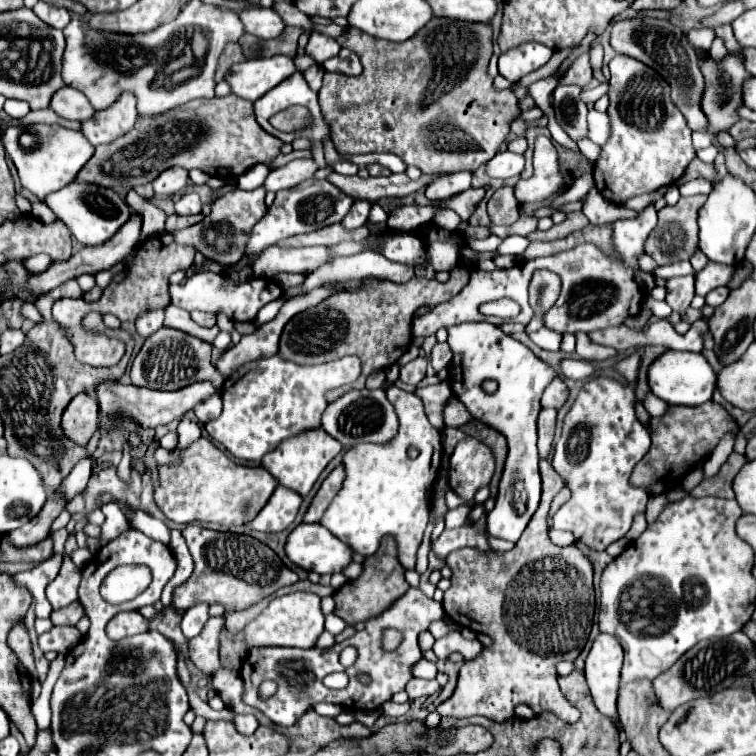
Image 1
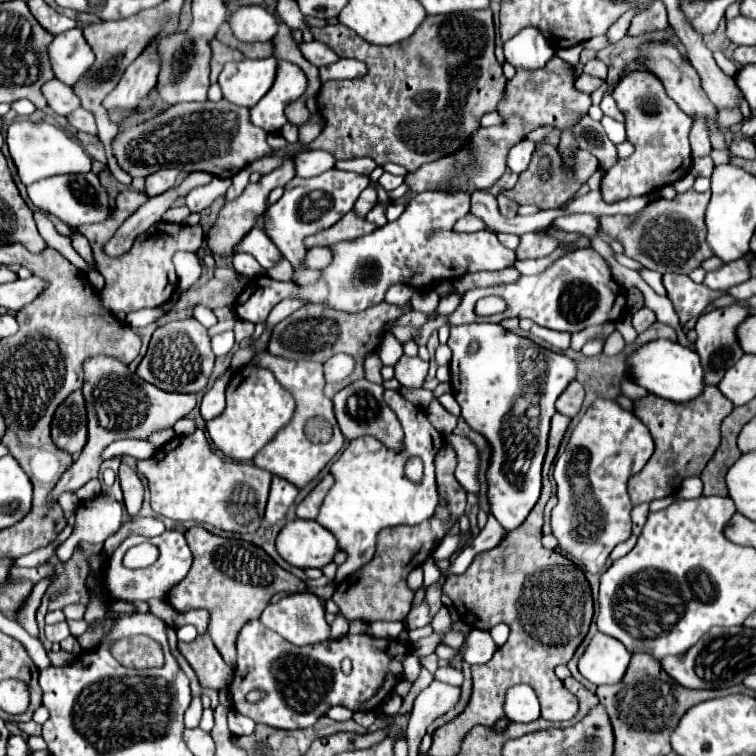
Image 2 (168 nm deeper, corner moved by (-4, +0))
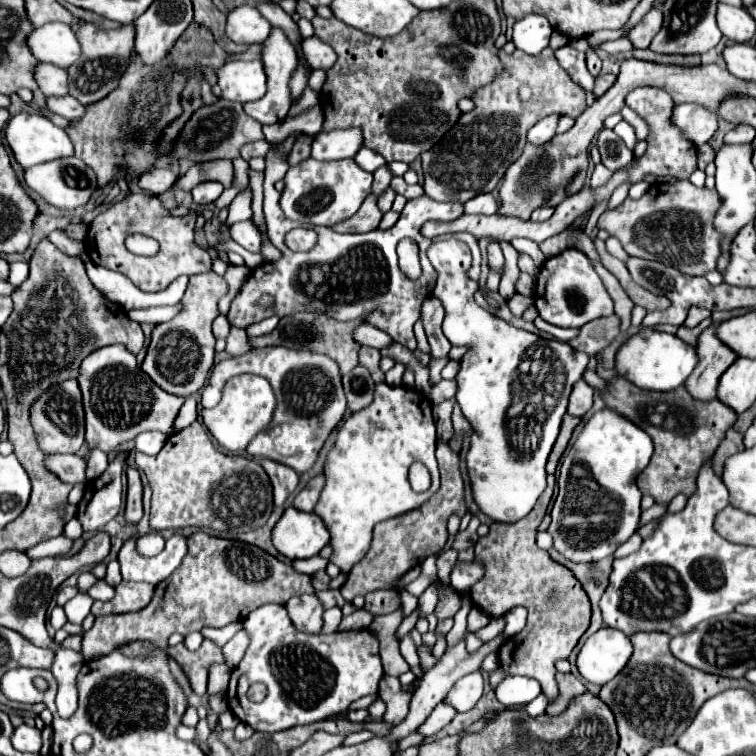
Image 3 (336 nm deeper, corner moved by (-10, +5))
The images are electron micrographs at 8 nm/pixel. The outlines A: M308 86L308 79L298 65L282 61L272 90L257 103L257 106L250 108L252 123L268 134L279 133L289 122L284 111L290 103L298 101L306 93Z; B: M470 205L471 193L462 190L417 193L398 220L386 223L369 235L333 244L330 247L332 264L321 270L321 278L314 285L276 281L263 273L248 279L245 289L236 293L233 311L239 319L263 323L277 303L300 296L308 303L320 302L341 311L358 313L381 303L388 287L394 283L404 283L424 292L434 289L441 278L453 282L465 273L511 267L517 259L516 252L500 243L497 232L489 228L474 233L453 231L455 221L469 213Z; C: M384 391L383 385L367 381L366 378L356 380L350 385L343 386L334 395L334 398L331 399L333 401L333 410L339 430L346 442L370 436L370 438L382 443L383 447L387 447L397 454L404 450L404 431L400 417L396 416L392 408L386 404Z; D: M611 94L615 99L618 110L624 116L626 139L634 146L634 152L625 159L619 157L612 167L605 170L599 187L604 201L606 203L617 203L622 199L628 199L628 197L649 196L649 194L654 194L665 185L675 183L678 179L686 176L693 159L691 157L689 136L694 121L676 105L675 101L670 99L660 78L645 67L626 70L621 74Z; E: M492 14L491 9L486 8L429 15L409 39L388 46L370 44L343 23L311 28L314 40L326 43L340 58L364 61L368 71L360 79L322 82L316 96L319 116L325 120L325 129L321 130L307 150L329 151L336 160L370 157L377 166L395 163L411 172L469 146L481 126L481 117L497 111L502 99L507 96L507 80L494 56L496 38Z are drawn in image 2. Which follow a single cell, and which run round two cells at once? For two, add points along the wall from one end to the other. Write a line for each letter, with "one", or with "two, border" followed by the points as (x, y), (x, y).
A: one
B: one
C: one
D: one
E: one

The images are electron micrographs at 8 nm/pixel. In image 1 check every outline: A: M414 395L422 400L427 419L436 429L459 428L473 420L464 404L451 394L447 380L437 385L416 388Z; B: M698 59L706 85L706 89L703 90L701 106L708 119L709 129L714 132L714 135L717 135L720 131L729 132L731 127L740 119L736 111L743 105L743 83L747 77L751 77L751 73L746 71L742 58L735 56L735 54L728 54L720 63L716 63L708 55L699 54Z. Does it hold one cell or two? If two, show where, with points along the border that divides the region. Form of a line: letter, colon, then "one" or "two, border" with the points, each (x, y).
A: two, border (452, 395), (442, 410), (445, 427)
B: one

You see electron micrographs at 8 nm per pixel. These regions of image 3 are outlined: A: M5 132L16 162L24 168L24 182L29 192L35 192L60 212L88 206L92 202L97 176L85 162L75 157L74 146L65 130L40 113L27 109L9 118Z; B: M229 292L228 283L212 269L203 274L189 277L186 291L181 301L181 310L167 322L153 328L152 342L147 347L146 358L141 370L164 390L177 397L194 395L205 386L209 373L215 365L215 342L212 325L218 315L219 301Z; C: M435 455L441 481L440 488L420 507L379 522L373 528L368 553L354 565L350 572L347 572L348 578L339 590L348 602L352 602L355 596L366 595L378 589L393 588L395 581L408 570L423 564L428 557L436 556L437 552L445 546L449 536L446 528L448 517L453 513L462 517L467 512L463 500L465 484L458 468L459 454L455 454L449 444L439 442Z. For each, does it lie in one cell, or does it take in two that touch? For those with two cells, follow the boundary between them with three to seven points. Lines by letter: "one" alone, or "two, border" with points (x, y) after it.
A: two, border (73, 155), (50, 159), (27, 166), (24, 169)
B: one
C: one

